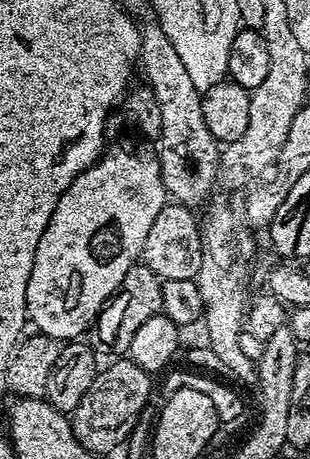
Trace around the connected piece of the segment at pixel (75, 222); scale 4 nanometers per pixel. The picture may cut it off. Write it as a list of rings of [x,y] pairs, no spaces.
[[[109,146],[93,167],[88,167],[62,193],[42,241],[38,241],[38,253],[34,253],[34,269],[30,269],[30,281],[26,285],[28,319],[37,332],[61,341],[76,341],[95,324],[104,304],[120,290],[126,273],[144,254],[146,233],[154,225],[154,217],[162,213],[166,192],[162,185],[160,162],[148,151],[127,151],[124,147]]]

